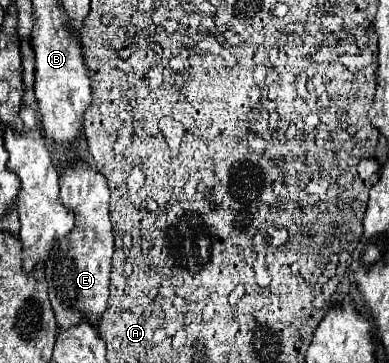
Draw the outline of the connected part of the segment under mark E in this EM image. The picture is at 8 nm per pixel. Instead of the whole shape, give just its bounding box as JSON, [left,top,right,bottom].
[46,161,114,327]

